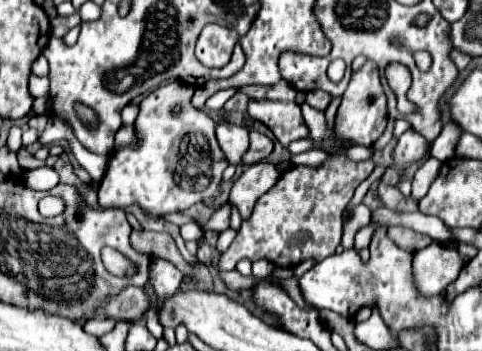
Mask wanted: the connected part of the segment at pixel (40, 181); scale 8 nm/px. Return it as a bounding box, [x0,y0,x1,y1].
[23,167,59,191]

